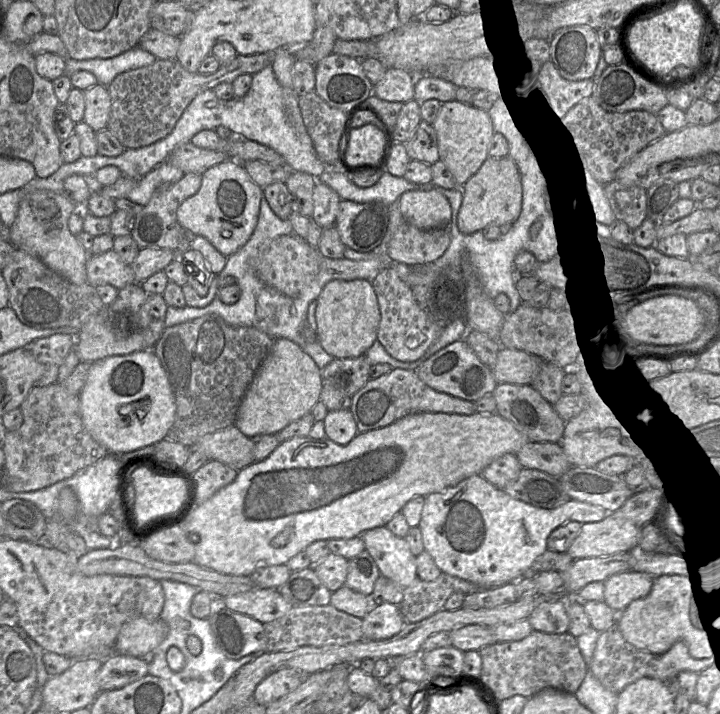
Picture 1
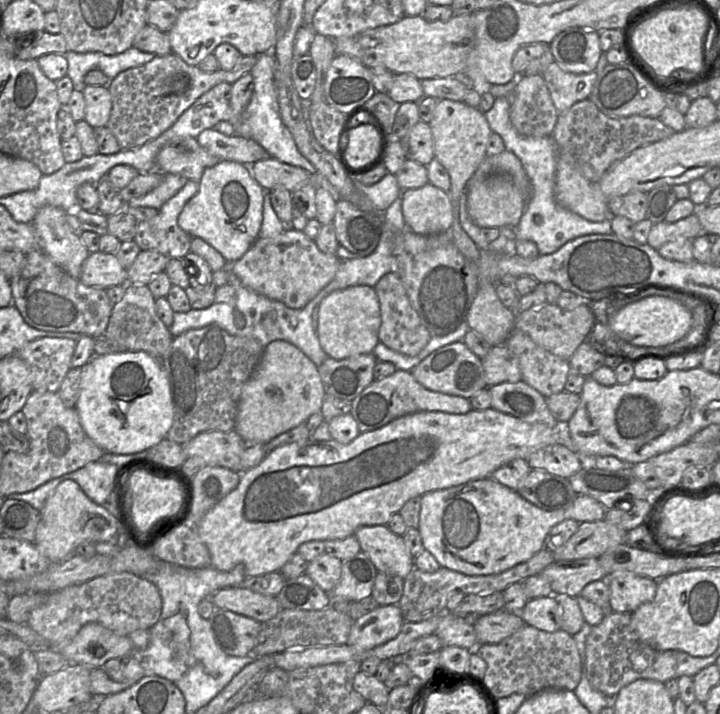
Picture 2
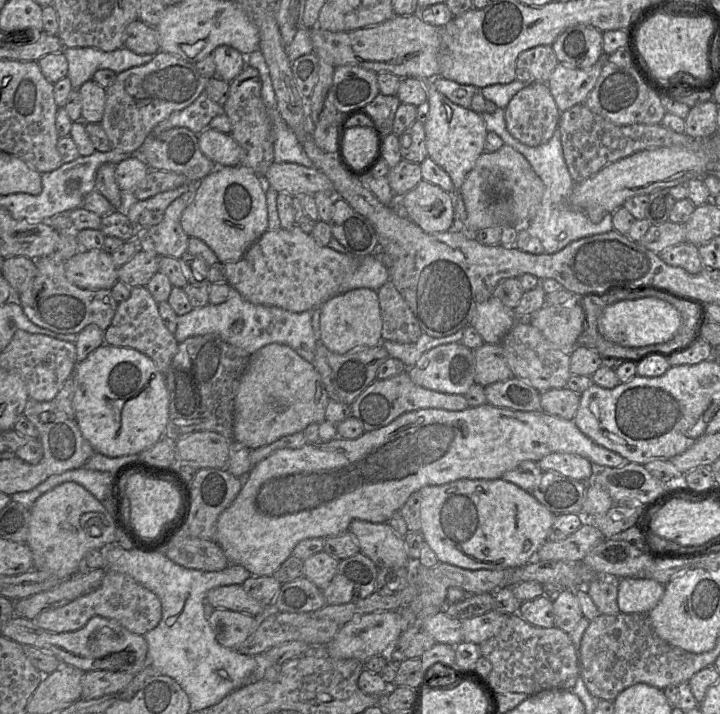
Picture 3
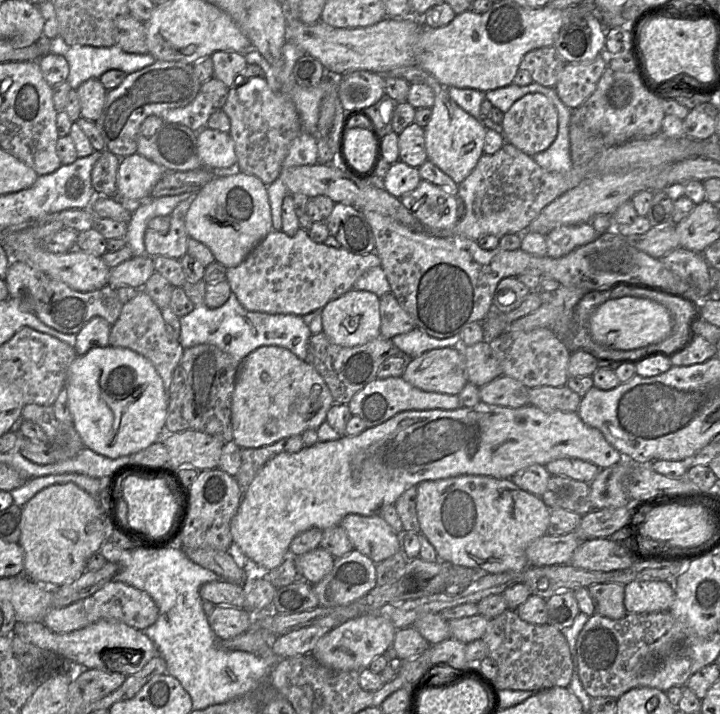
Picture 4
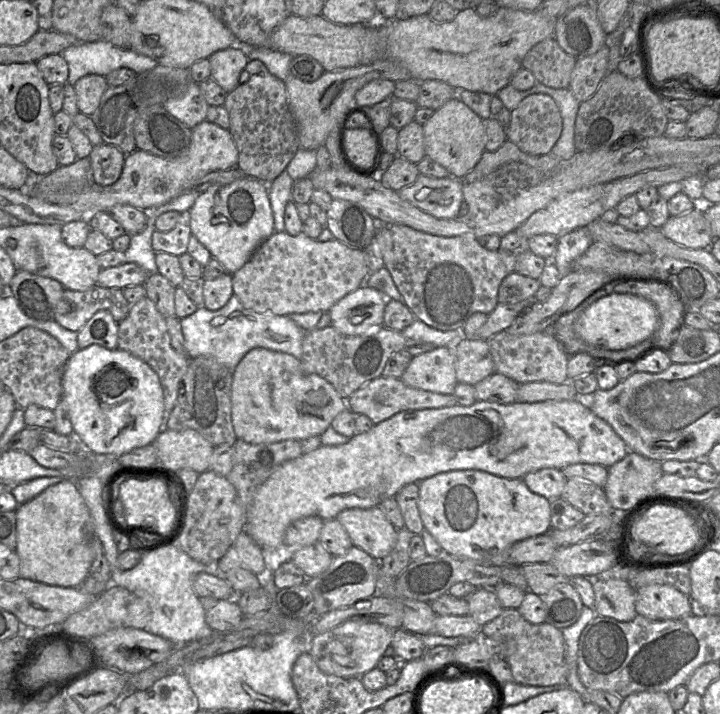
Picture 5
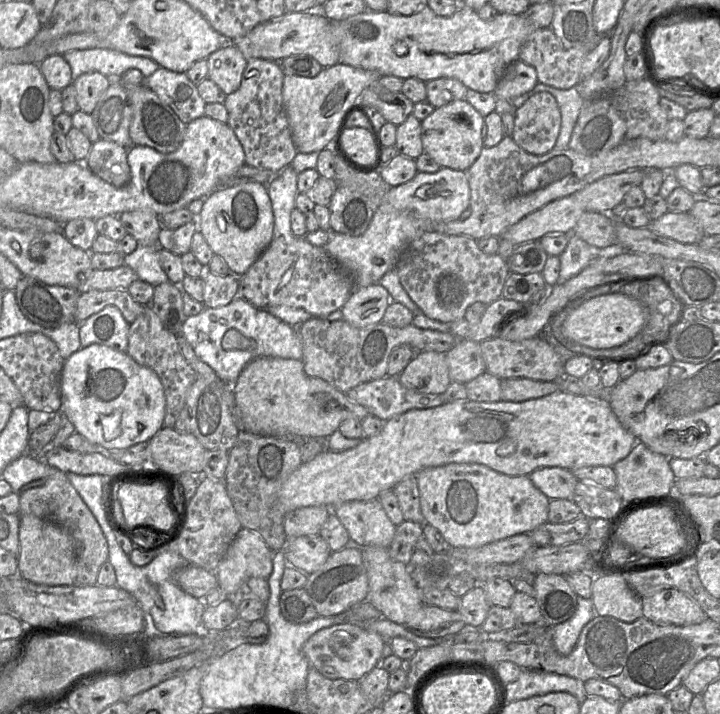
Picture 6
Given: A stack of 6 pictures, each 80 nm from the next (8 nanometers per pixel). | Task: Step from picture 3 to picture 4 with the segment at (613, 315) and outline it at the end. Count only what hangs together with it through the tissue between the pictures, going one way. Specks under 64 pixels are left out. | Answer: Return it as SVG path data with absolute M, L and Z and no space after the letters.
M622 297L600 305L589 321L592 340L610 349L633 350L665 340L672 331L673 318L663 305L645 298Z

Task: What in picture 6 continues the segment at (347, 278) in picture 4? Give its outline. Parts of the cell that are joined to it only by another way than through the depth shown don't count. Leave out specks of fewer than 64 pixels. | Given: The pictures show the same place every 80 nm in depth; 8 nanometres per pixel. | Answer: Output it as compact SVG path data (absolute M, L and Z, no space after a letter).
M305 237L273 238L270 245L247 272L238 277L236 297L243 298L258 309L267 310L271 306L288 306L303 309L313 317L326 319L329 314L344 306L354 290L353 279L335 263L324 247L312 245Z

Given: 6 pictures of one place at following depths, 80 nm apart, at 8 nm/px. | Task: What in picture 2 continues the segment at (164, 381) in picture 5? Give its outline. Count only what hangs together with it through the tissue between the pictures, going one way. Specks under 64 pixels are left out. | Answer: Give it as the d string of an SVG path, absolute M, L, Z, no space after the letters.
M126 284L123 298L113 305L104 337L124 347L124 351L144 351L162 365L162 356L170 348L174 337L159 319L155 299L147 285Z

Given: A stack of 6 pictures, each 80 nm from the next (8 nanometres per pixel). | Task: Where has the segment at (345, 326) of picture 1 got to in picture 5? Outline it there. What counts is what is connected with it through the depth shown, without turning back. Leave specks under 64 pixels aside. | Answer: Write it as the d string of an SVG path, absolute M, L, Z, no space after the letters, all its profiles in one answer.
M363 285L330 308L331 326L348 336L375 330L383 326L386 303L383 293Z

